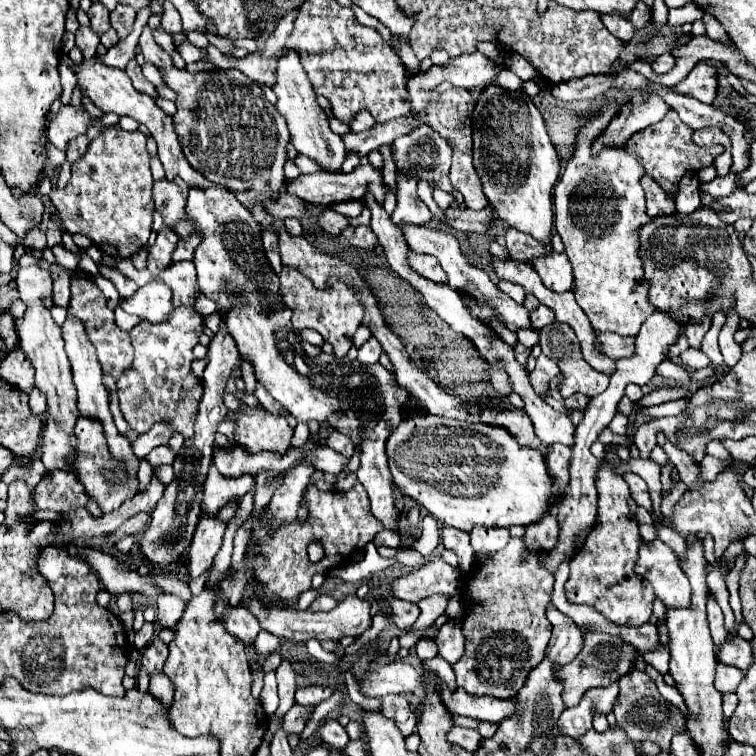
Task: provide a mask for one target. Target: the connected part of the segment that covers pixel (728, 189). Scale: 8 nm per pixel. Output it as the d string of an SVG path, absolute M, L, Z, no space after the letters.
M729 172L727 176L715 178L715 180L709 182L709 184L701 184L701 190L709 192L709 194L715 196L715 198L721 198L721 196L729 196L731 192L735 192L735 190L739 188L737 182L739 182L739 176L737 176L735 172Z

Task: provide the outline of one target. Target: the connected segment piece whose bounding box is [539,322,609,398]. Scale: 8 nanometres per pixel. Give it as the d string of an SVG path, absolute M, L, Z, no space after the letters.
M555 322L555 324L551 324L551 326L543 328L543 330L539 330L539 334L541 334L541 342L539 342L539 344L541 344L543 354L545 354L547 358L551 358L553 362L557 362L557 366L561 368L563 380L561 380L561 384L559 384L559 392L561 392L563 398L569 398L569 396L573 396L575 392L581 392L581 394L593 398L593 396L599 396L599 394L607 388L609 376L595 372L595 370L583 360L583 356L581 356L581 352L579 352L579 340L577 340L577 336L575 336L575 332L571 330L569 324L559 324L559 322Z

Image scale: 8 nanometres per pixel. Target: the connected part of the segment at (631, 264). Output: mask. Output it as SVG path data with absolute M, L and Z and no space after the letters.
M627 96L609 100L579 130L575 152L553 196L555 228L573 266L575 300L597 334L619 332L621 336L637 334L641 324L655 312L647 300L649 286L643 278L643 262L637 254L637 228L649 222L645 214L645 194L639 184L645 172L635 154L627 154L625 150L603 150L599 156L591 156L591 144L627 102Z

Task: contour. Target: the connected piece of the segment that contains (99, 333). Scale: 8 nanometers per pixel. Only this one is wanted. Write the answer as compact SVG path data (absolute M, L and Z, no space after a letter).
M77 278L71 280L71 300L69 300L69 306L67 306L67 314L77 316L83 322L85 332L87 332L91 344L97 350L97 358L99 358L102 371L105 374L109 374L117 380L123 372L127 372L127 368L131 368L133 346L131 346L131 340L129 340L129 332L123 332L121 328L117 328L117 324L113 320L113 310L107 306L105 296L95 282L77 280Z

